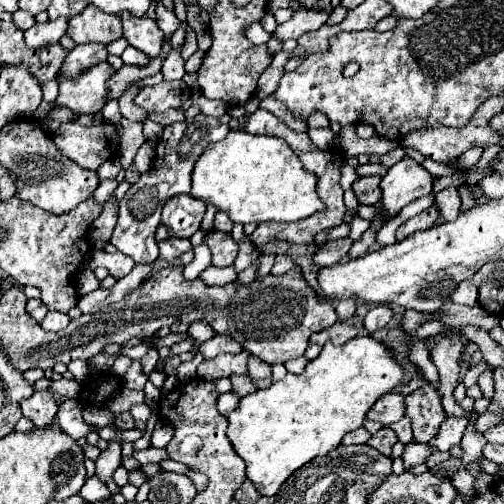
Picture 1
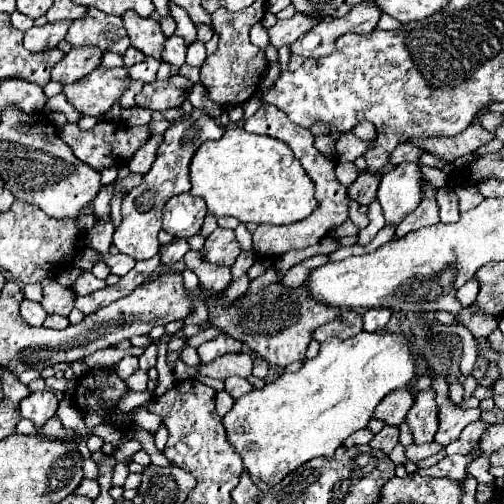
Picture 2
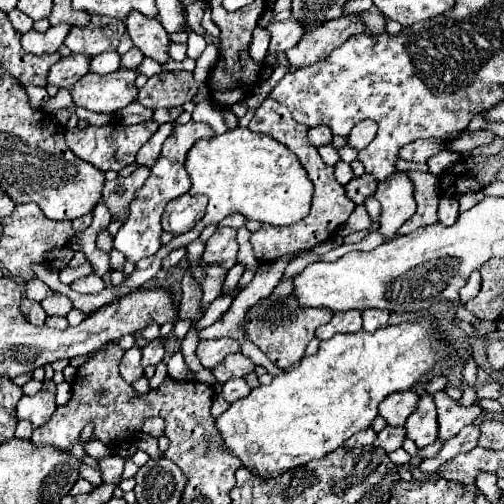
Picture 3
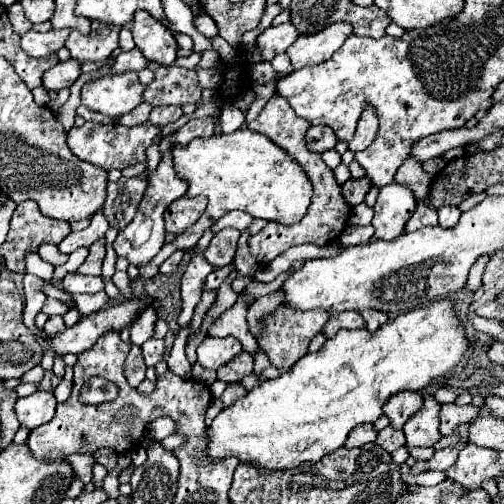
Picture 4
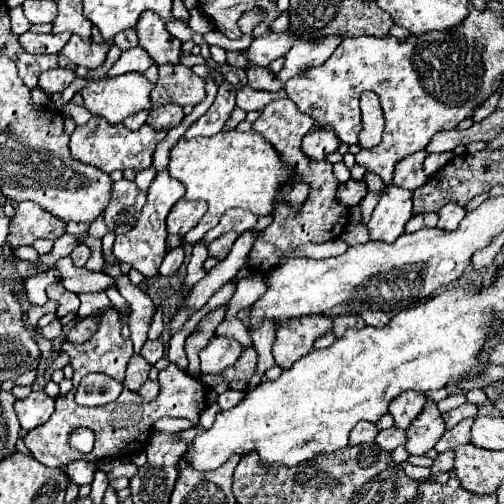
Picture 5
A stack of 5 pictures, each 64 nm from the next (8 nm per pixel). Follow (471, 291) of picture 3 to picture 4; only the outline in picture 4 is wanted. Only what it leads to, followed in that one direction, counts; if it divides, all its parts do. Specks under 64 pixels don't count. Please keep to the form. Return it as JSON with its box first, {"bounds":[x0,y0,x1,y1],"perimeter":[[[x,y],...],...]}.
{"bounds":[466,256,488,292],"perimeter":[[[484,256],[480,262],[476,262],[476,264],[470,268],[470,276],[468,276],[468,284],[466,284],[466,290],[468,290],[468,292],[476,292],[476,290],[480,288],[480,284],[482,284],[482,272],[484,272],[484,266],[488,264],[486,260],[488,260],[488,258]]]}

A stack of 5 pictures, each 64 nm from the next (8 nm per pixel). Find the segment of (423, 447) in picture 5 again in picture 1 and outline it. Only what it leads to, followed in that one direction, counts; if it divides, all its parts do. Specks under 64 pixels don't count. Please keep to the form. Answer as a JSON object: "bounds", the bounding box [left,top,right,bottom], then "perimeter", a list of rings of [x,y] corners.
{"bounds":[406,384,446,444],"perimeter":[[[424,384],[406,396],[406,416],[412,420],[414,440],[426,444],[436,436],[440,424],[446,420],[442,400],[432,384]]]}

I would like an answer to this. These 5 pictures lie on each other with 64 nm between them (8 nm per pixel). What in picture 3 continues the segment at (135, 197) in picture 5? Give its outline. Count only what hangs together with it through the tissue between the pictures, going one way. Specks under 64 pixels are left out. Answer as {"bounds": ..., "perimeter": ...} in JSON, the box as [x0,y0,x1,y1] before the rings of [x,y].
{"bounds":[102,168,148,220],"perimeter":[[[136,168],[128,178],[116,178],[104,184],[102,200],[108,204],[108,208],[112,208],[112,218],[124,220],[128,216],[128,204],[132,202],[132,196],[144,184],[146,178],[148,168]]]}

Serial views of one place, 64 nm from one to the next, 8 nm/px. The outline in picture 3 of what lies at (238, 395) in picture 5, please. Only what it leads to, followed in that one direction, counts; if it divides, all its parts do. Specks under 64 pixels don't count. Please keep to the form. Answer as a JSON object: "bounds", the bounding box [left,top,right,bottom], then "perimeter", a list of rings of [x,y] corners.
{"bounds":[222,378,252,404],"perimeter":[[[234,378],[234,380],[228,380],[228,382],[222,384],[222,396],[224,396],[230,404],[236,402],[236,400],[240,400],[240,398],[244,398],[244,396],[248,396],[250,390],[252,390],[252,388],[246,384],[244,378]]]}

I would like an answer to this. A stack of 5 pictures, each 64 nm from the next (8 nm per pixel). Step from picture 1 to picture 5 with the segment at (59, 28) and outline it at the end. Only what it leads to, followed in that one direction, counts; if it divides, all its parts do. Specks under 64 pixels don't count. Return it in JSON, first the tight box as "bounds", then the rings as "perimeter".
{"bounds":[20,32,66,54],"perimeter":[[[26,32],[20,36],[20,46],[32,54],[56,54],[56,50],[66,44],[66,34],[34,34]]]}

